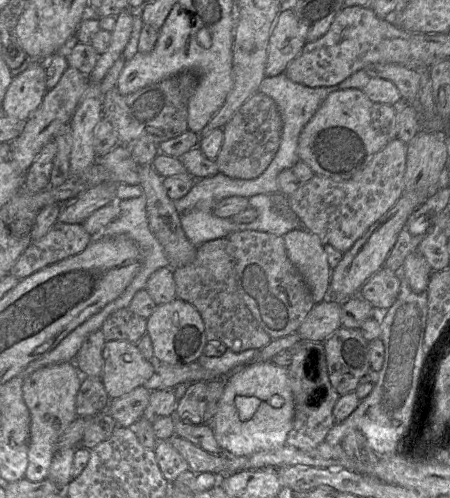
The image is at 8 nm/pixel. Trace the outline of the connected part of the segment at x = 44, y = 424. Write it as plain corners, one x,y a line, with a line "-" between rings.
63,362
40,368
24,379
23,400
30,413
30,434
28,444
28,466
25,478
31,482
41,482
48,477
48,471
56,453
59,437
78,417
76,415
76,395
82,376
74,362

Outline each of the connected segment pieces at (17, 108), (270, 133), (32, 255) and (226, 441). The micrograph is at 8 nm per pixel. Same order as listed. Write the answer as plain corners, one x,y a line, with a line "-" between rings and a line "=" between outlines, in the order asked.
31,61
24,72
12,78
1,114
25,122
40,106
46,92
45,65
41,61
=
260,91
252,95
223,127
223,143
215,158
219,173
231,178
254,179
271,163
280,144
283,123
276,102
=
57,221
44,237
30,243
12,267
10,274
19,280
27,278
47,266
83,252
93,240
82,224
65,224
=
253,360
225,378
217,413
209,424
225,453
246,456
286,445
293,418
294,399
288,367
275,365
272,361

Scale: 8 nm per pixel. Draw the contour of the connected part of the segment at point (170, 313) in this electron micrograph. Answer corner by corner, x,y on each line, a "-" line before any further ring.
178,297
169,303
157,305
147,318
147,334
152,341
153,359
172,365
196,362
204,354
208,342
200,313
193,305

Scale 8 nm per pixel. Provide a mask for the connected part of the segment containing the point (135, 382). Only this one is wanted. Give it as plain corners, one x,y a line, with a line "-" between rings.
128,340
106,341
103,348
102,382
110,399
129,393
153,375
154,366
135,343

